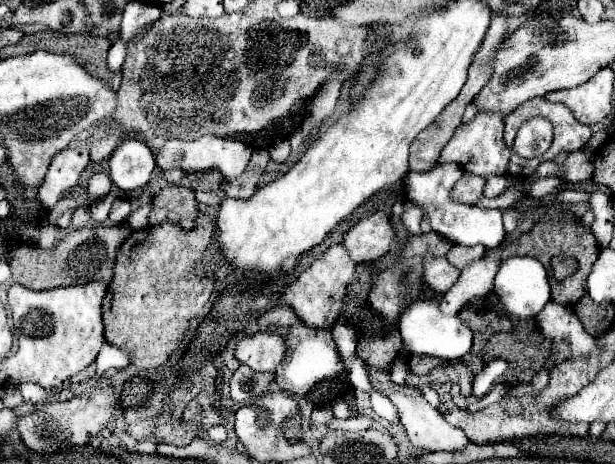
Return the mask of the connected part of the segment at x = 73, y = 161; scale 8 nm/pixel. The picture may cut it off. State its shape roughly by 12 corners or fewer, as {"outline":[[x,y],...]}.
{"outline":[[82,148],[52,158],[40,188],[44,208],[78,184],[88,160]]}

